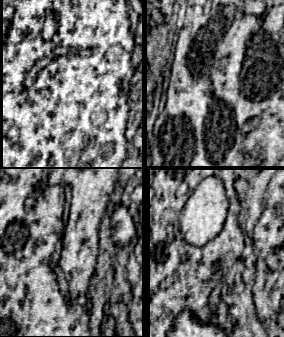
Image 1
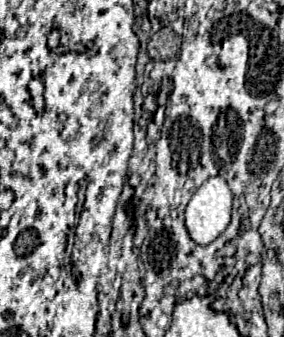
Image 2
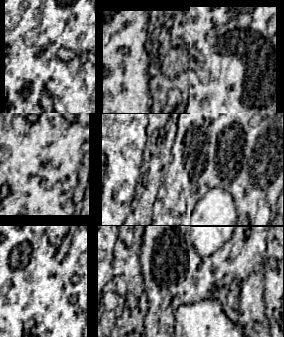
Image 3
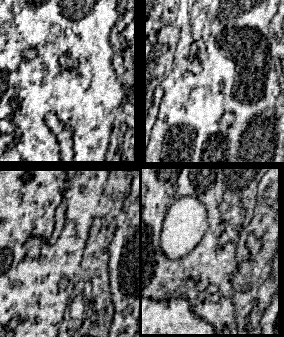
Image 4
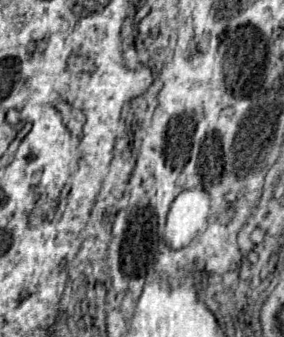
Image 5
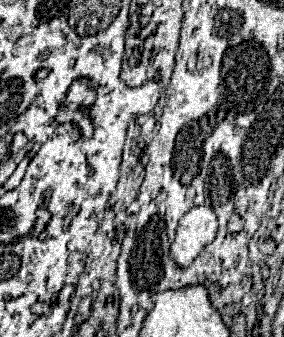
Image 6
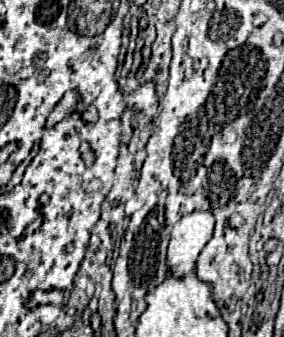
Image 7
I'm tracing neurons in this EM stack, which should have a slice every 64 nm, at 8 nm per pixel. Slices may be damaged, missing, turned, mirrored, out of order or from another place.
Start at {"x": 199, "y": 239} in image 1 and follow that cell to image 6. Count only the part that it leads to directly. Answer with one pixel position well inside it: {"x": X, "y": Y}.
{"x": 199, "y": 229}

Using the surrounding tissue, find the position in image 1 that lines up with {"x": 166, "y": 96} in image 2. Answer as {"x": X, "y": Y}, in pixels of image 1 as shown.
{"x": 159, "y": 96}

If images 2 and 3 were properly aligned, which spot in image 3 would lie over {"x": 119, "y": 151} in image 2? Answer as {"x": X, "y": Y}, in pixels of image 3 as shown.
{"x": 133, "y": 160}

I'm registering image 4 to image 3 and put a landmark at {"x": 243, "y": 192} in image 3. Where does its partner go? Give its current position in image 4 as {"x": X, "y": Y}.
{"x": 217, "y": 199}

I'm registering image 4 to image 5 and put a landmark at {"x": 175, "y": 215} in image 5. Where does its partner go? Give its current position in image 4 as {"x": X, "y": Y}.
{"x": 169, "y": 225}

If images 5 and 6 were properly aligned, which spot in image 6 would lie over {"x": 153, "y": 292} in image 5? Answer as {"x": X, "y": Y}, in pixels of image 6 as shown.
{"x": 166, "y": 308}

